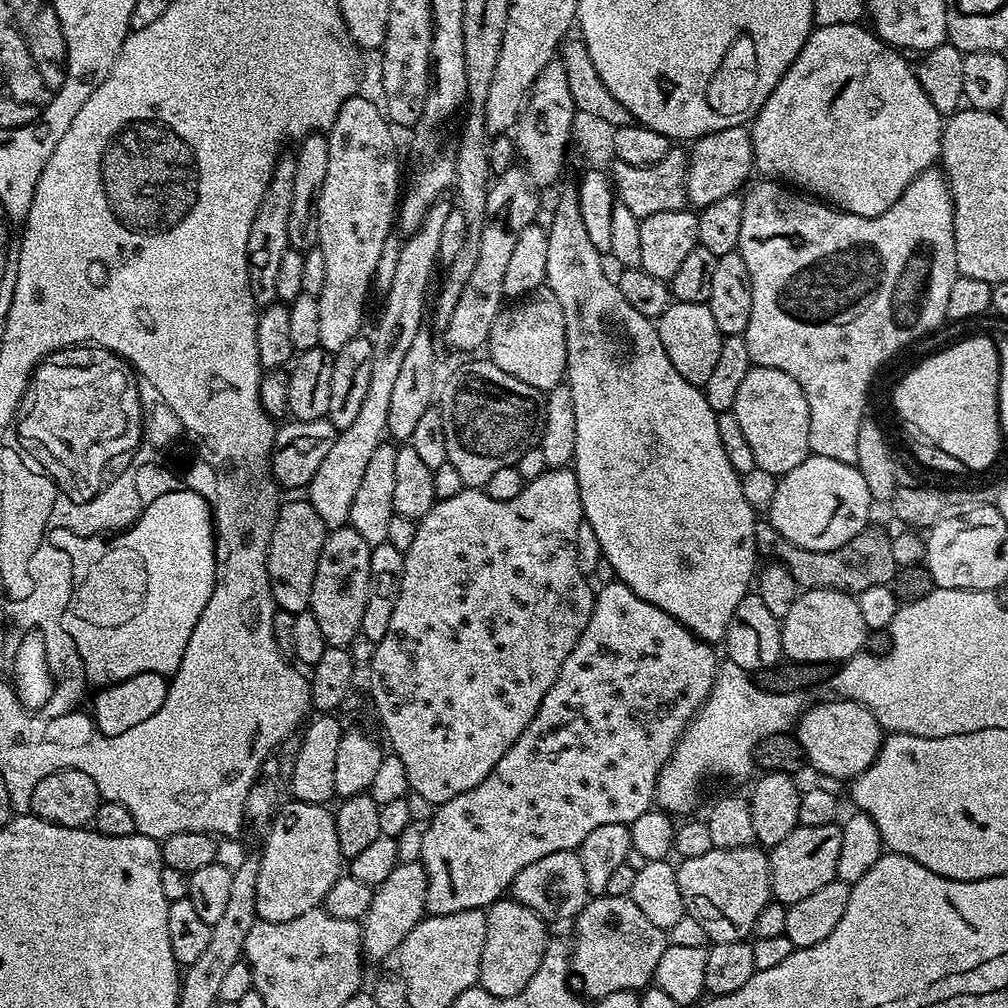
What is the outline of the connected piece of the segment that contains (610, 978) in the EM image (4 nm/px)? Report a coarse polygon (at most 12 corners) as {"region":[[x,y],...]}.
{"region":[[631,895],[574,917],[570,976],[589,1001],[653,983],[665,929]]}

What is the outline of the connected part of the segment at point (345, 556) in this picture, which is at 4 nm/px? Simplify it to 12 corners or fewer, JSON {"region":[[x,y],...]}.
{"region":[[325,535],[310,610],[330,648],[360,636],[373,545]]}

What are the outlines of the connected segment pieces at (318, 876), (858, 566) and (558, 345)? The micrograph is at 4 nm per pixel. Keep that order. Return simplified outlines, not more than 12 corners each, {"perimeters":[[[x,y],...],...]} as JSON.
{"perimeters":[[[281,803],[259,849],[257,917],[321,907],[342,875],[331,807]],[[756,525],[756,550],[778,557],[800,590],[855,594],[898,575],[892,540],[863,528],[834,550],[782,543]],[[547,290],[501,308],[486,352],[546,394],[565,383],[566,318]]]}

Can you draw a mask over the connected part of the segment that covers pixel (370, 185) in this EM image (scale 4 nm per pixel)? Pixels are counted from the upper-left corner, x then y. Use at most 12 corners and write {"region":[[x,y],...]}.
{"region":[[364,94],[326,132],[320,347],[361,335],[402,195],[393,125]]}

